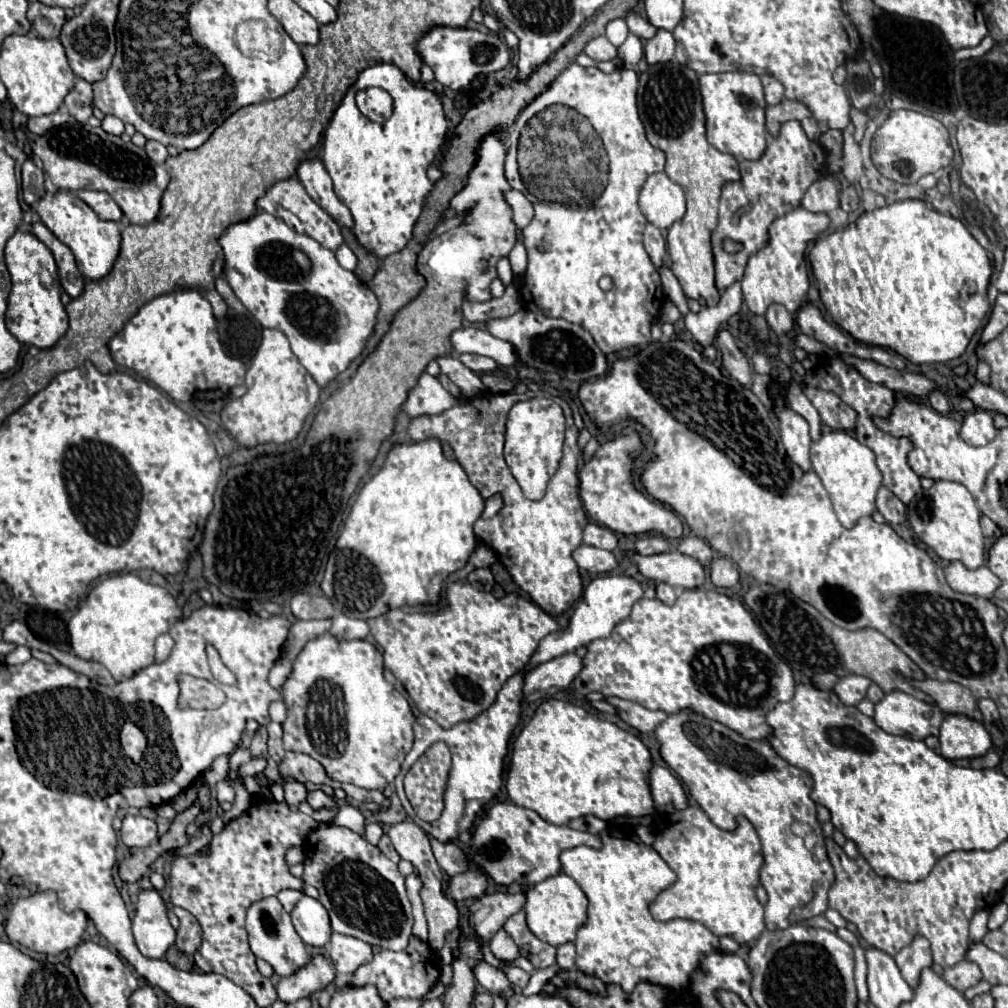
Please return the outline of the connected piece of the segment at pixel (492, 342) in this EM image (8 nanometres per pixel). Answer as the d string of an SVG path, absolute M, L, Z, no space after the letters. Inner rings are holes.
M467 326L467 328L455 330L451 334L451 344L457 354L469 352L469 354L487 356L503 366L513 366L515 362L519 362L519 360L515 360L515 352L513 352L511 344L491 336L487 330L481 330L481 328Z

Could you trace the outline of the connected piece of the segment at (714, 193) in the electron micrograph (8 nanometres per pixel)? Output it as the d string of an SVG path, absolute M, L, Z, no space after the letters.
M677 60L653 64L639 76L637 106L647 130L647 140L665 152L665 172L675 184L683 188L687 198L685 216L667 232L671 270L689 298L715 306L719 302L719 292L715 288L713 274L711 230L717 226L717 204L723 184L739 180L737 160L735 156L719 152L707 142L699 76L695 70L681 66Z

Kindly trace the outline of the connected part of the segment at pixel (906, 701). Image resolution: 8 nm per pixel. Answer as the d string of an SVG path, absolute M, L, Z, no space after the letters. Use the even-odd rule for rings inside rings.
M889 692L875 704L873 720L885 732L911 736L915 740L925 740L927 736L939 736L939 726L943 722L943 712L927 702L921 702L905 692Z

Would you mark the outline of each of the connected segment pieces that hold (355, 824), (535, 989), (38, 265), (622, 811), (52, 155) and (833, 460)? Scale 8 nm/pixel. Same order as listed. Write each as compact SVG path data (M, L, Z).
M341 806L339 808L339 814L333 818L333 824L337 826L347 826L351 828L353 832L357 832L359 836L365 836L365 818L363 814L353 808L353 806Z
M555 966L545 968L545 970L537 970L537 972L531 976L529 984L523 988L523 994L525 994L525 996L539 994L539 992L541 992L541 988L543 988L543 984L545 984L545 982L549 982L549 978L553 978L557 972L559 972L559 968L555 968Z
M15 232L5 246L5 264L11 274L11 294L7 308L7 328L21 342L37 348L51 348L69 328L67 312L61 304L61 282L51 250L31 232Z
M550 698L537 708L531 722L521 730L513 742L511 766L507 772L507 794L513 804L537 812L551 824L569 824L573 818L593 814L601 820L613 820L617 816L645 816L655 810L647 784L647 770L651 768L651 756L645 744L631 732L621 730L617 724L601 720L581 706Z
M71 120L59 128L51 128L43 136L35 136L31 140L31 148L33 148L33 154L41 160L51 182L59 190L71 190L71 192L103 190L119 204L119 208L131 220L131 224L149 224L159 216L161 196L169 184L169 172L165 170L165 166L151 162L149 156L145 154L145 150L137 148L133 142L123 142L121 136L111 136L111 134L103 132L103 128L91 128L89 124Z
M845 430L823 432L819 440L811 442L811 464L833 502L839 522L845 528L853 528L859 518L873 514L875 494L881 486L881 472L877 470L875 454L871 448L861 444Z

